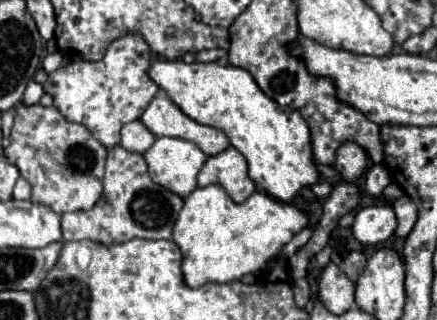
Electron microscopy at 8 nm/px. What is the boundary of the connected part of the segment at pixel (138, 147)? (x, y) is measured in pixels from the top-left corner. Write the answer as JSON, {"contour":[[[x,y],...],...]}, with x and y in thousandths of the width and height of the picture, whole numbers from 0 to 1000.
{"contour":[[[304,375],[277,400],[277,456],[291,475],[327,481],[350,444],[355,444],[355,425],[332,400],[323,375]]]}

